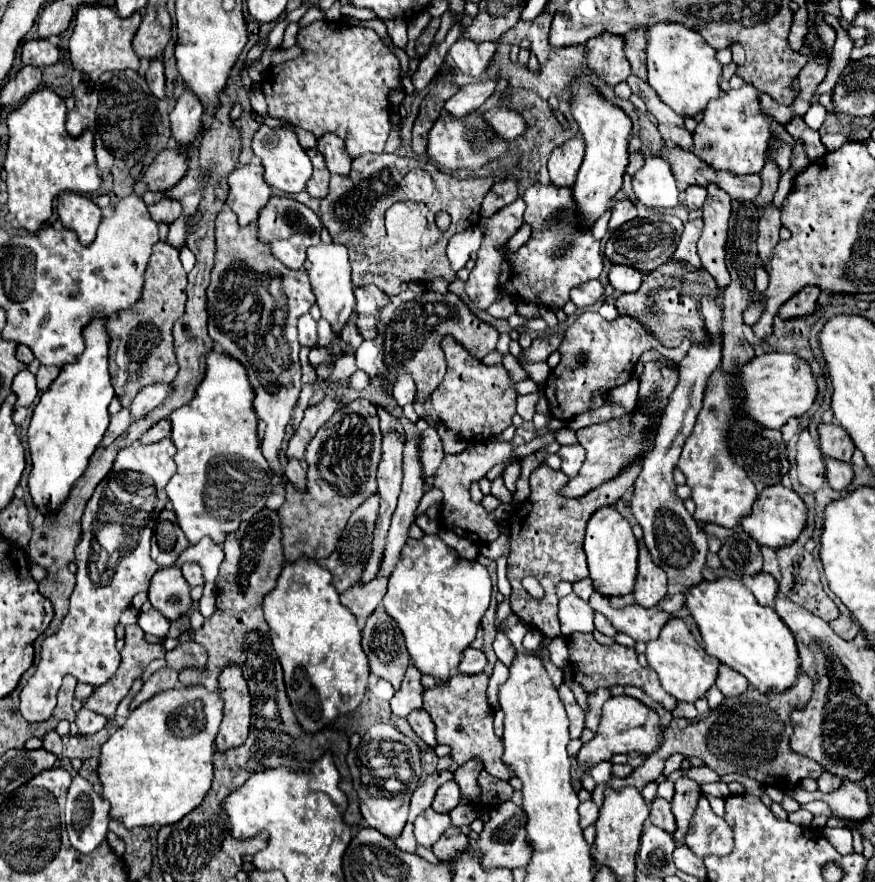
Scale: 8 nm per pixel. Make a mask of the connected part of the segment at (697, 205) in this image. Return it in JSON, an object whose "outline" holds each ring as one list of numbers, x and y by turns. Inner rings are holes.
{"outline":[[688,186,684,190,684,206,688,210,700,210,706,200,706,188,704,186]]}

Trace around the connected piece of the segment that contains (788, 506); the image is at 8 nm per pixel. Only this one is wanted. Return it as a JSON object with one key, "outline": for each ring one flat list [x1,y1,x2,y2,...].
{"outline":[[774,484,774,486,766,486,754,506,752,506,752,512,742,516,740,520,740,526,744,532,748,532,758,544,762,546,768,546,768,548,782,548,784,544,792,544,792,540,796,540,796,536,802,532,806,524,806,506,804,502,800,500,800,496,790,490,790,488,784,488,782,484]]}

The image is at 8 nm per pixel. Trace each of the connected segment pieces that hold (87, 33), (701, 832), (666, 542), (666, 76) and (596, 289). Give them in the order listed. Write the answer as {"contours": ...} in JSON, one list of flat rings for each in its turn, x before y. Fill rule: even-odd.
{"contours":[[[80,6,76,10,76,24,74,32,70,36,70,60,72,66,86,72,92,80,98,80,102,72,108,70,138,70,140,68,140,56,132,48,132,38,140,26,142,14,134,12,130,18,120,18,114,10,108,6]],[[700,796,696,808,696,820,692,820,692,832,686,836,686,846,700,858,728,856,732,852,734,836,724,818,716,816,706,796]],[[706,298,702,300,702,316,706,320,706,330,712,336,710,346,692,346,688,356,678,364,678,386,670,396,670,402,664,410,660,426,656,430,656,440,652,450,644,456,644,466,634,484,632,498,632,514,644,530,646,548,652,554,652,560,668,574,668,594,656,604,664,612,676,614,684,606,684,590,698,584,702,580,702,566,708,554,708,542,702,528,698,528,692,514,684,508,684,502,676,496,672,472,676,468,676,460,680,458,682,446,690,436,696,416,702,408,702,396,706,388,708,376,722,364,722,346,720,346,720,320,722,308,718,300]],[[658,22,654,26,650,26,646,30,646,64,648,64,648,84,656,90,658,98,668,104,674,112,678,112,680,116,696,116,698,112,702,112,706,108,706,104,712,98,720,96,720,74,722,74,722,66,716,60,716,50,712,46,706,44,706,40,692,28,686,28,684,24,678,22]],[[588,280,576,288,570,290,570,300,578,306,578,308,586,308,586,306,592,306,600,300,604,292,604,286,598,282,598,280]]]}

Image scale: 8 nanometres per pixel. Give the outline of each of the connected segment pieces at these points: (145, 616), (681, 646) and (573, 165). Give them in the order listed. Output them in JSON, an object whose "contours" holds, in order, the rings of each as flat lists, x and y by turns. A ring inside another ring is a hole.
{"contours":[[[148,610,148,612,140,612,140,618,138,618,138,626,150,634,150,636,158,636,158,638,164,638,168,634,168,618,158,612,158,610]],[[670,618,664,624,660,636,646,644,646,658,648,666,658,672,662,688,676,700,684,702,696,702,698,698,702,698,708,692,708,688,716,682,716,672,720,666,720,660,704,652,704,648,694,640,688,626,680,618]],[[574,136,566,140,560,148,556,148,548,160,548,172,554,186,570,188,576,180,576,172,584,158,584,140,582,136]]]}

